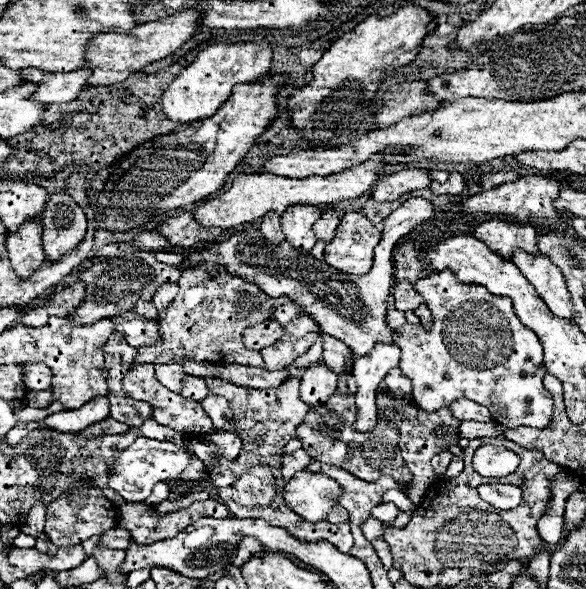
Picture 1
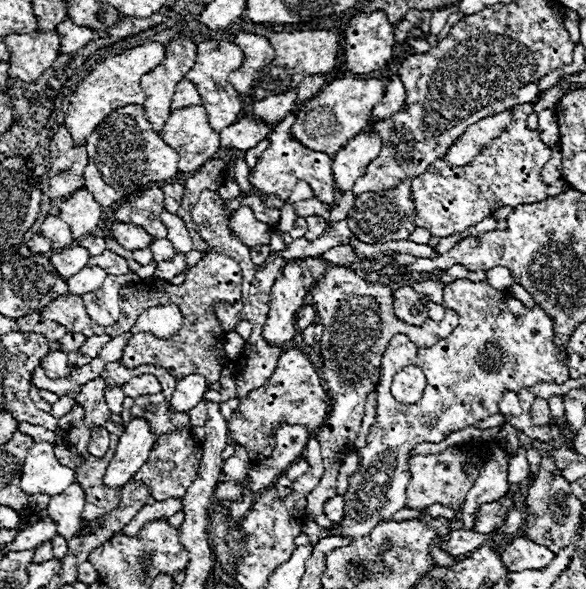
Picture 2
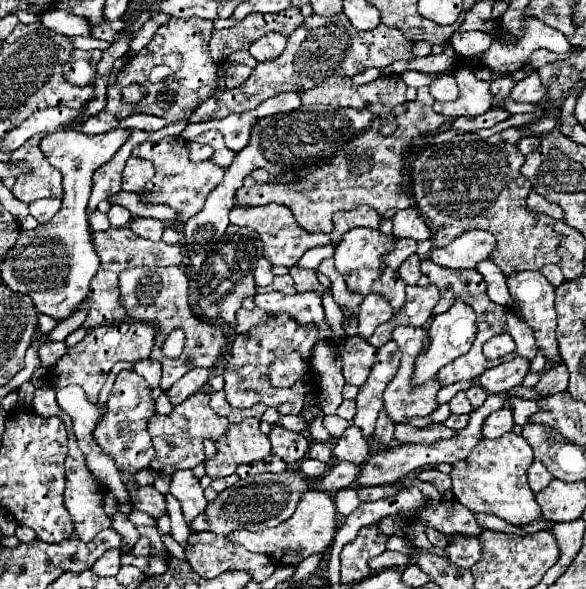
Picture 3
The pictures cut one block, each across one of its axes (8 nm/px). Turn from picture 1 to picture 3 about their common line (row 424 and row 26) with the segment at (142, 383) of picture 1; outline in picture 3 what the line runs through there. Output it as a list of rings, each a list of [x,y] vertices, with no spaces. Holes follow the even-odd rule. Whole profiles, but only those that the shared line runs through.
[[[170,18],[170,22],[156,32],[152,42],[146,48],[142,48],[134,56],[134,60],[128,60],[124,64],[124,68],[116,78],[116,84],[108,88],[108,108],[92,116],[88,122],[84,122],[80,130],[86,134],[102,134],[118,126],[120,120],[136,112],[154,114],[170,122],[188,118],[198,108],[198,104],[210,98],[210,94],[214,94],[218,88],[218,64],[210,58],[210,50],[208,50],[212,28],[214,22],[202,18],[192,18],[192,20]],[[134,82],[148,88],[148,96],[138,104],[126,106],[122,104],[120,92],[124,86]]]

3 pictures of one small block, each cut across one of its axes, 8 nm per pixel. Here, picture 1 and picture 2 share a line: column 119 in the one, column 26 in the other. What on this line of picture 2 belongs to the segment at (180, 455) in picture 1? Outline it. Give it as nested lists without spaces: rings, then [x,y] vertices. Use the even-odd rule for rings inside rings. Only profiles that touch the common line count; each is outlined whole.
[[[38,442],[28,450],[20,478],[20,488],[28,496],[32,494],[54,496],[74,482],[78,482],[76,472],[68,466],[62,466],[54,458],[54,444]]]

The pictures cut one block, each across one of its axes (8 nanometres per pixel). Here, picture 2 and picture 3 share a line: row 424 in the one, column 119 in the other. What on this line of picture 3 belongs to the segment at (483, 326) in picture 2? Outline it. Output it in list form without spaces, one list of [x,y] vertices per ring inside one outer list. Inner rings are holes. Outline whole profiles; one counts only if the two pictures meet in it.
[[[122,370],[112,386],[112,392],[108,398],[108,410],[94,430],[96,444],[114,458],[114,462],[120,470],[122,482],[126,484],[126,490],[130,494],[134,494],[134,490],[136,490],[136,482],[132,482],[132,476],[138,470],[148,468],[150,460],[154,458],[154,448],[152,448],[150,434],[146,428],[148,420],[154,416],[154,400],[150,396],[150,392],[152,390],[142,376],[138,376],[134,370]]]

